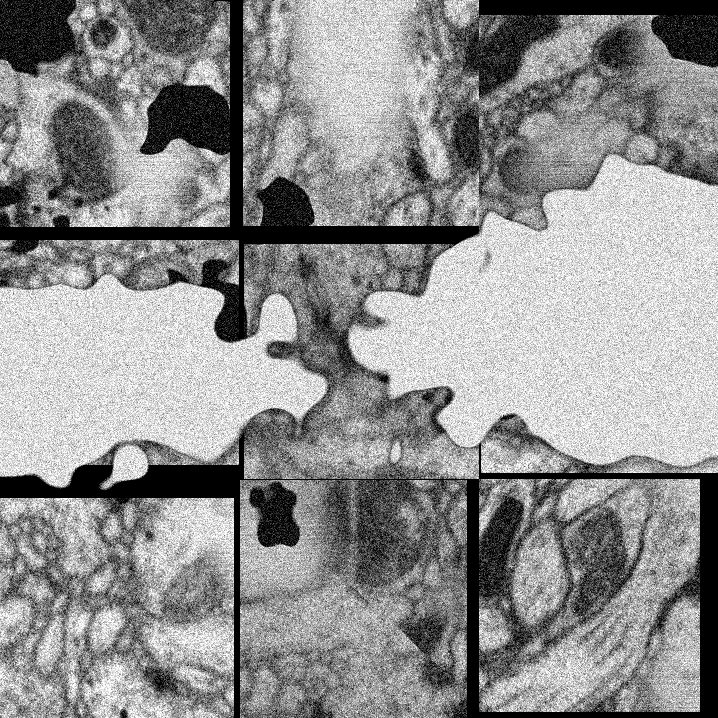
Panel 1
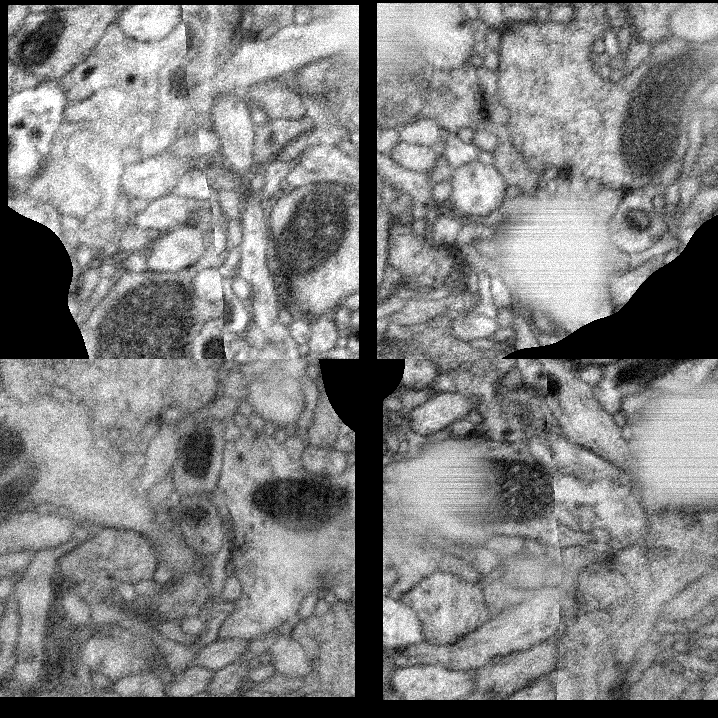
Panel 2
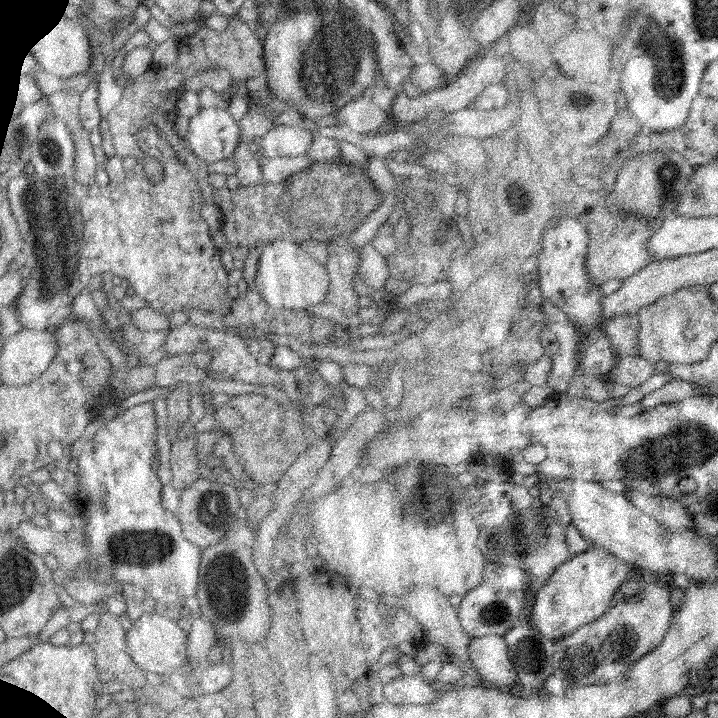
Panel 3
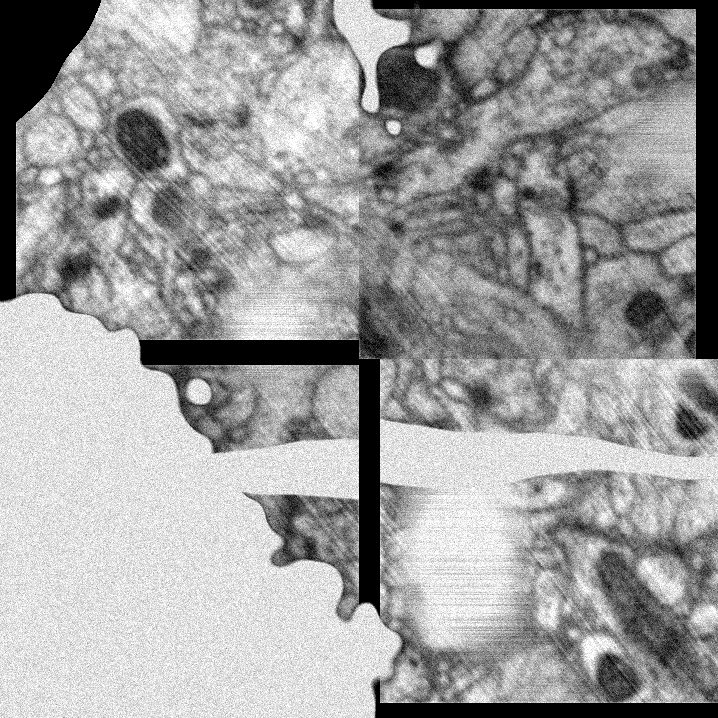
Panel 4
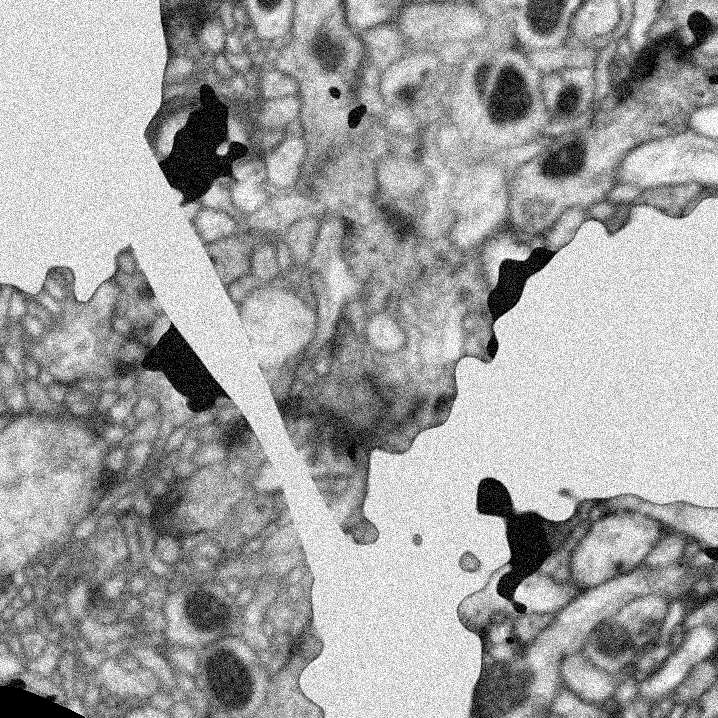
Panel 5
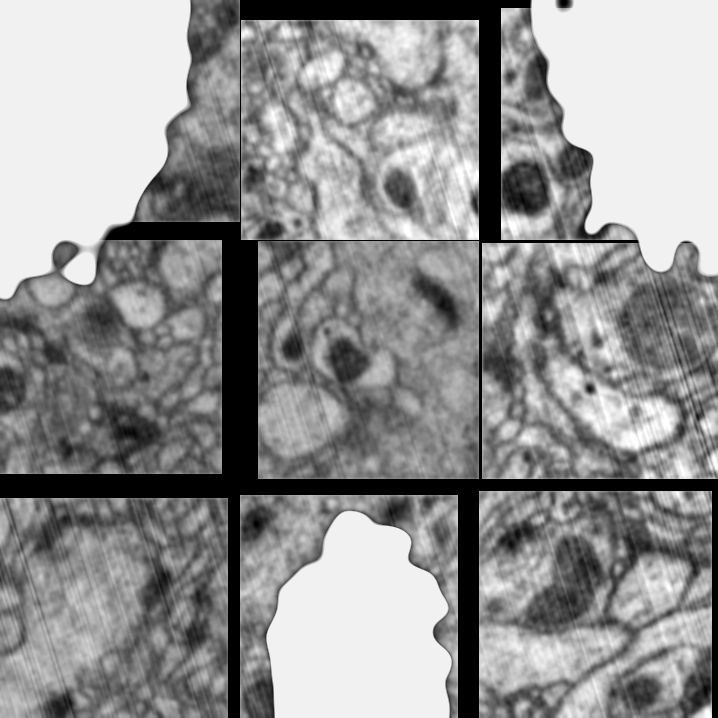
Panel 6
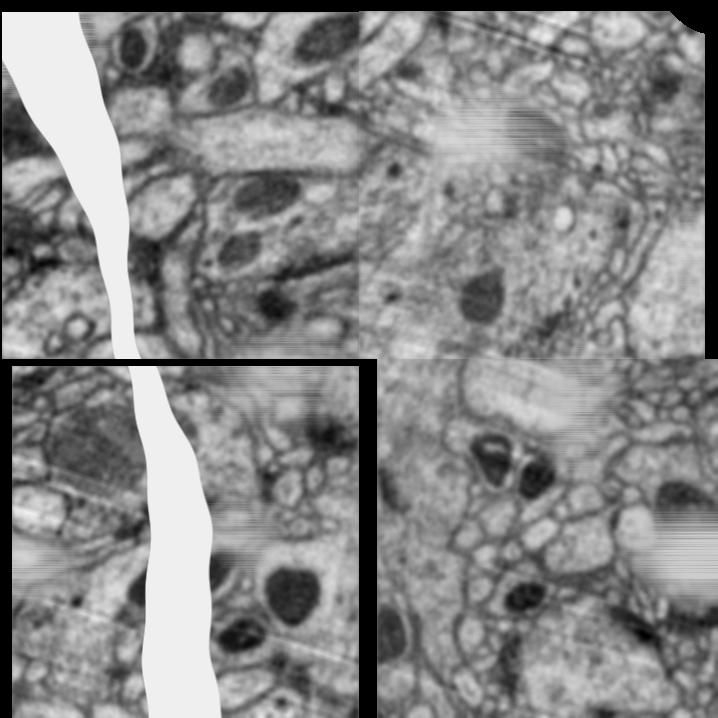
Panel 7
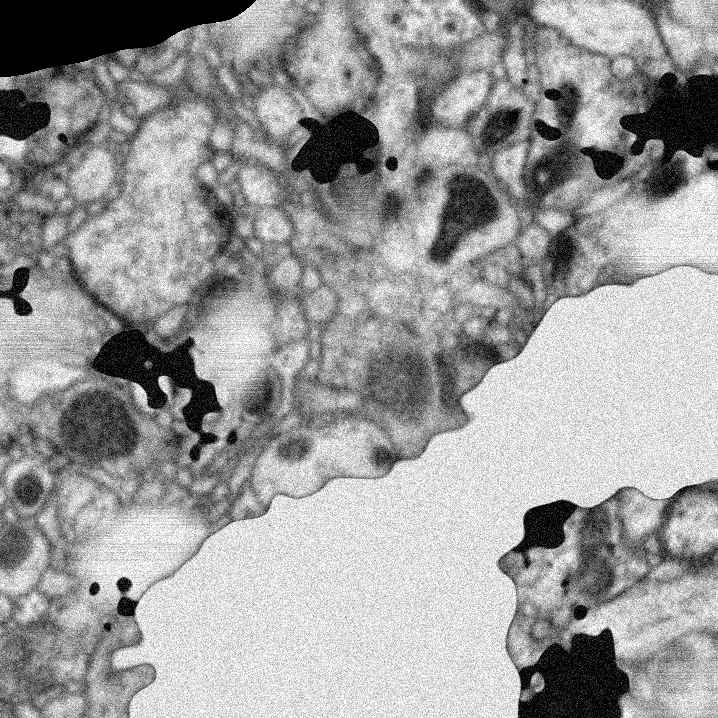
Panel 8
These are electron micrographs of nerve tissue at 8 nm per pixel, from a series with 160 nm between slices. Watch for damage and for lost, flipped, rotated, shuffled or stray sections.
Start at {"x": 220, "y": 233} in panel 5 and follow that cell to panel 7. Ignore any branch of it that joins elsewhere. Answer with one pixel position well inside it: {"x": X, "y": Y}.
{"x": 587, "y": 497}

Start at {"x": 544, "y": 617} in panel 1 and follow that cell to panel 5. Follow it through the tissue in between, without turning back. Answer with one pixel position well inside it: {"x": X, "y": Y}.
{"x": 620, "y": 544}

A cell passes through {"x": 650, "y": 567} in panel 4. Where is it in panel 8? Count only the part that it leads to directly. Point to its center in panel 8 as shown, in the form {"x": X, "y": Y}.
{"x": 277, "y": 114}

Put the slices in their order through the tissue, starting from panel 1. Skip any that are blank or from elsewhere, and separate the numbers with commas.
1, 2, 3, 4, 5, 6, 7, 8

